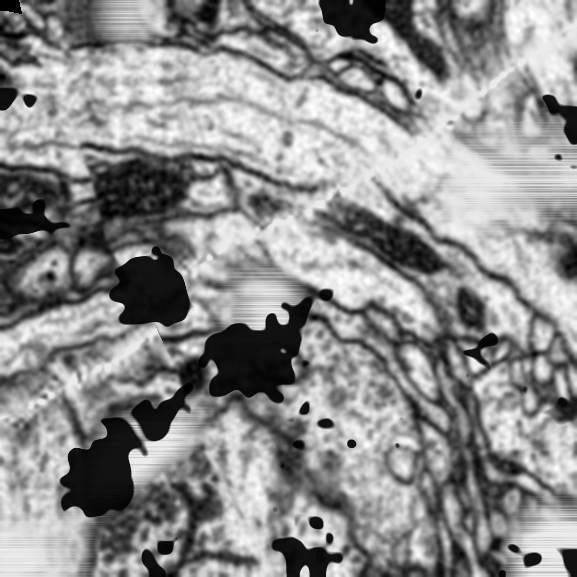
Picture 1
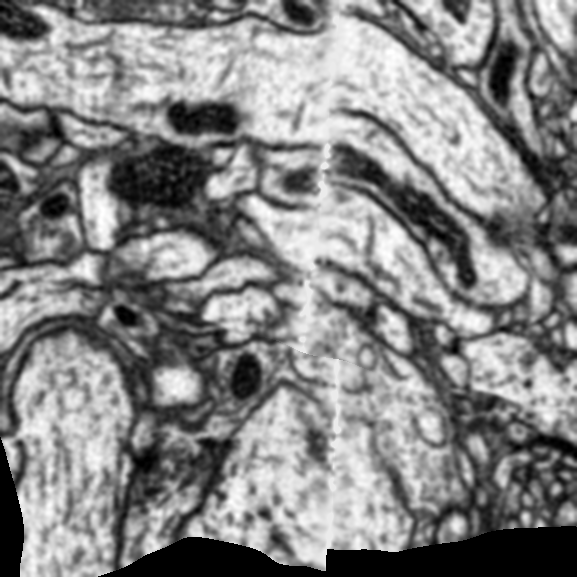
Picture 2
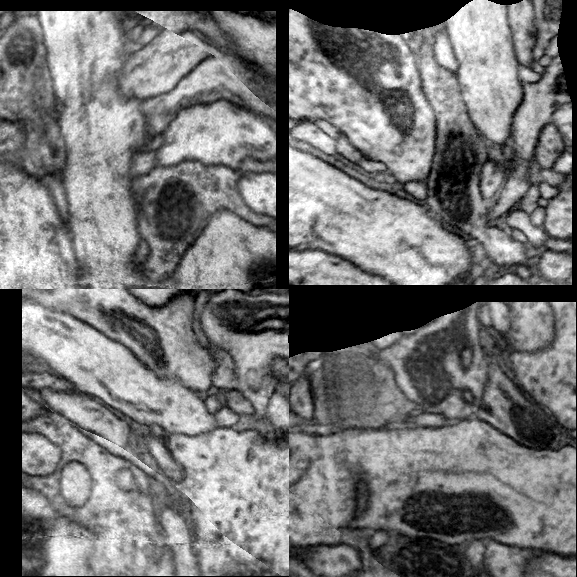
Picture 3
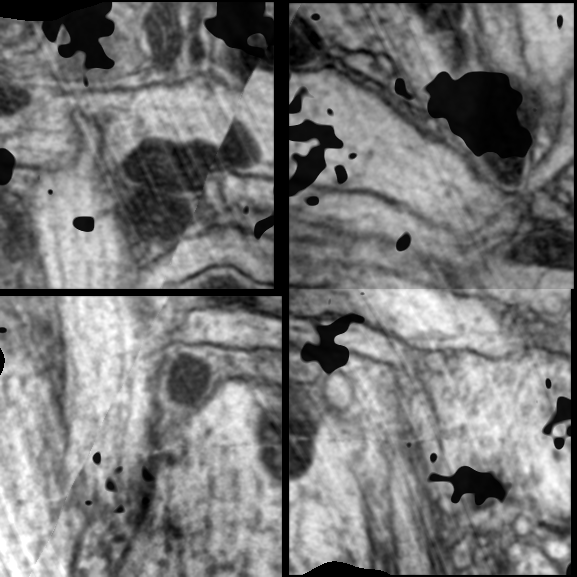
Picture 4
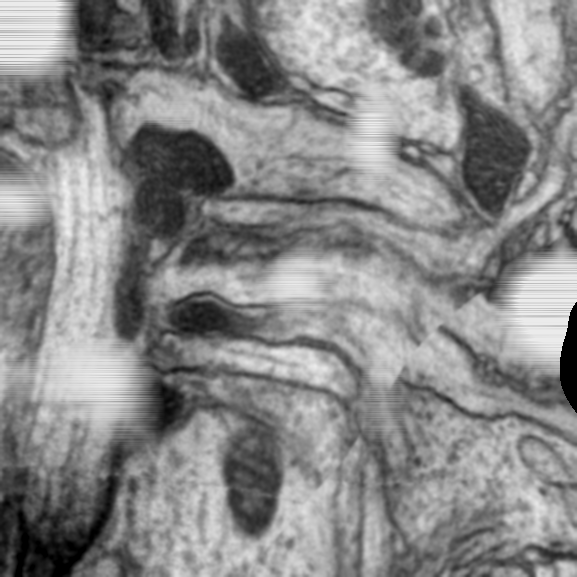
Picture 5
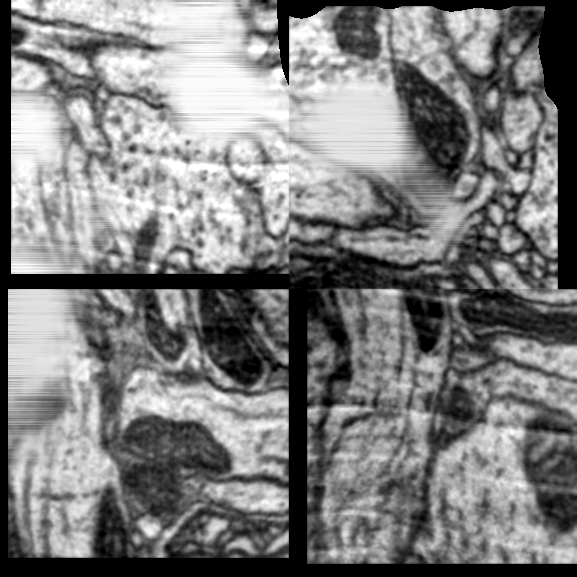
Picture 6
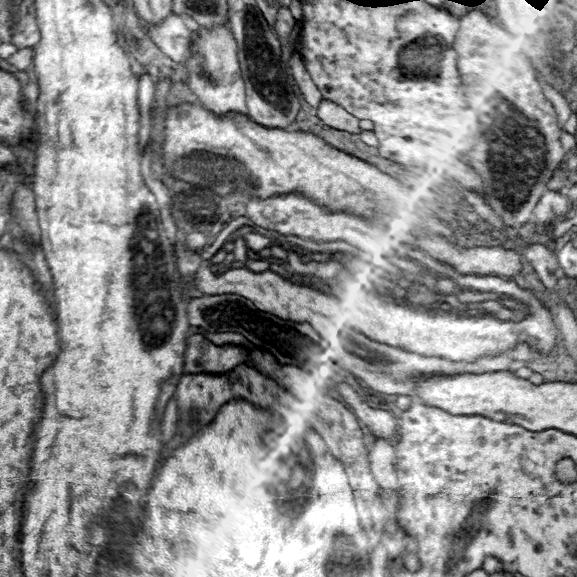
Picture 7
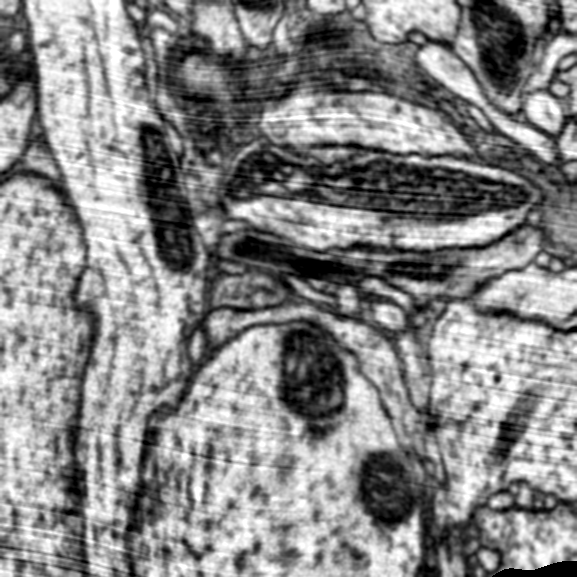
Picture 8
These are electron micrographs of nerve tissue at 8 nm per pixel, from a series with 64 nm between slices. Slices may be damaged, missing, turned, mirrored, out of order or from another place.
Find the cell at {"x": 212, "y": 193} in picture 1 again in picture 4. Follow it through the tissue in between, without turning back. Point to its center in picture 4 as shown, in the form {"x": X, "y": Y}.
{"x": 247, "y": 192}

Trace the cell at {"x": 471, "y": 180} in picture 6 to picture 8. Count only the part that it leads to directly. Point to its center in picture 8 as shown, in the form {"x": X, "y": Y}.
{"x": 544, "y": 110}

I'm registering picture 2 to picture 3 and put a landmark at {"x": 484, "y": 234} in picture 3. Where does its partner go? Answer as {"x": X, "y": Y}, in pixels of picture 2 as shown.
{"x": 530, "y": 145}

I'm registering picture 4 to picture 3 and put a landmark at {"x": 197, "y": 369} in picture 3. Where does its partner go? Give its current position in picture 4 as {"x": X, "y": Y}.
{"x": 498, "y": 294}

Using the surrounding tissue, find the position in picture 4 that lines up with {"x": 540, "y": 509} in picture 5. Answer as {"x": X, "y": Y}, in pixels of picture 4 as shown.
{"x": 551, "y": 480}

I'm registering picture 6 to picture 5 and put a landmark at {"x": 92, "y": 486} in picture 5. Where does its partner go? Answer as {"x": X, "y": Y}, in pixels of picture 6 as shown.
{"x": 407, "y": 494}

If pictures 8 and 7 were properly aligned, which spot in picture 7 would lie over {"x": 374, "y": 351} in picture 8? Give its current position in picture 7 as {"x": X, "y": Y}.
{"x": 338, "y": 428}

